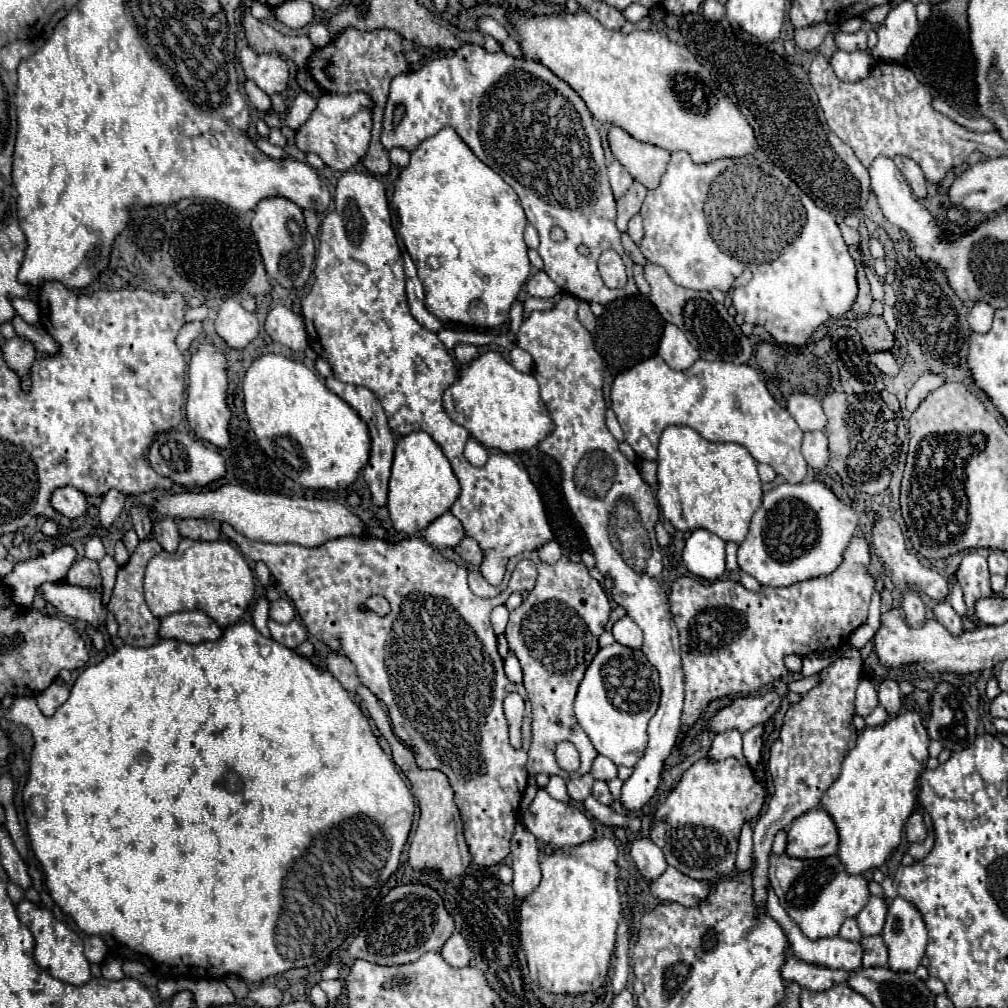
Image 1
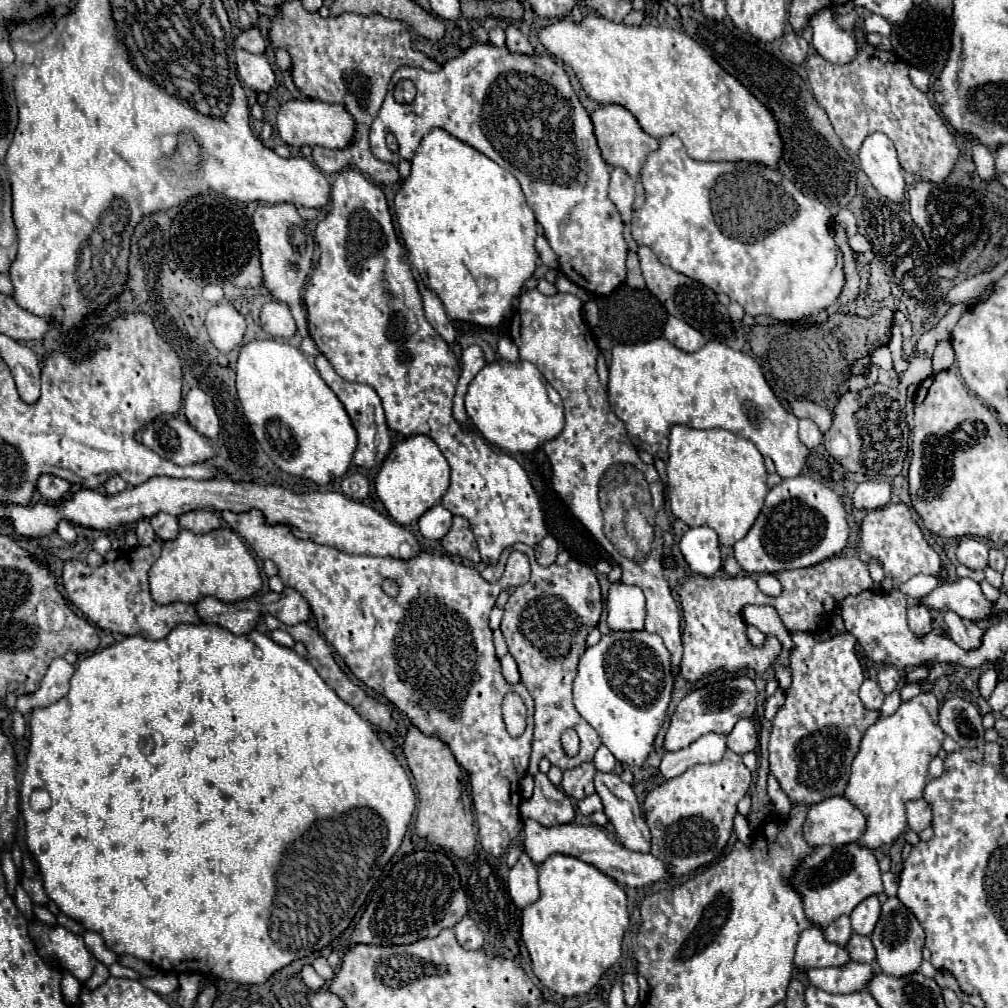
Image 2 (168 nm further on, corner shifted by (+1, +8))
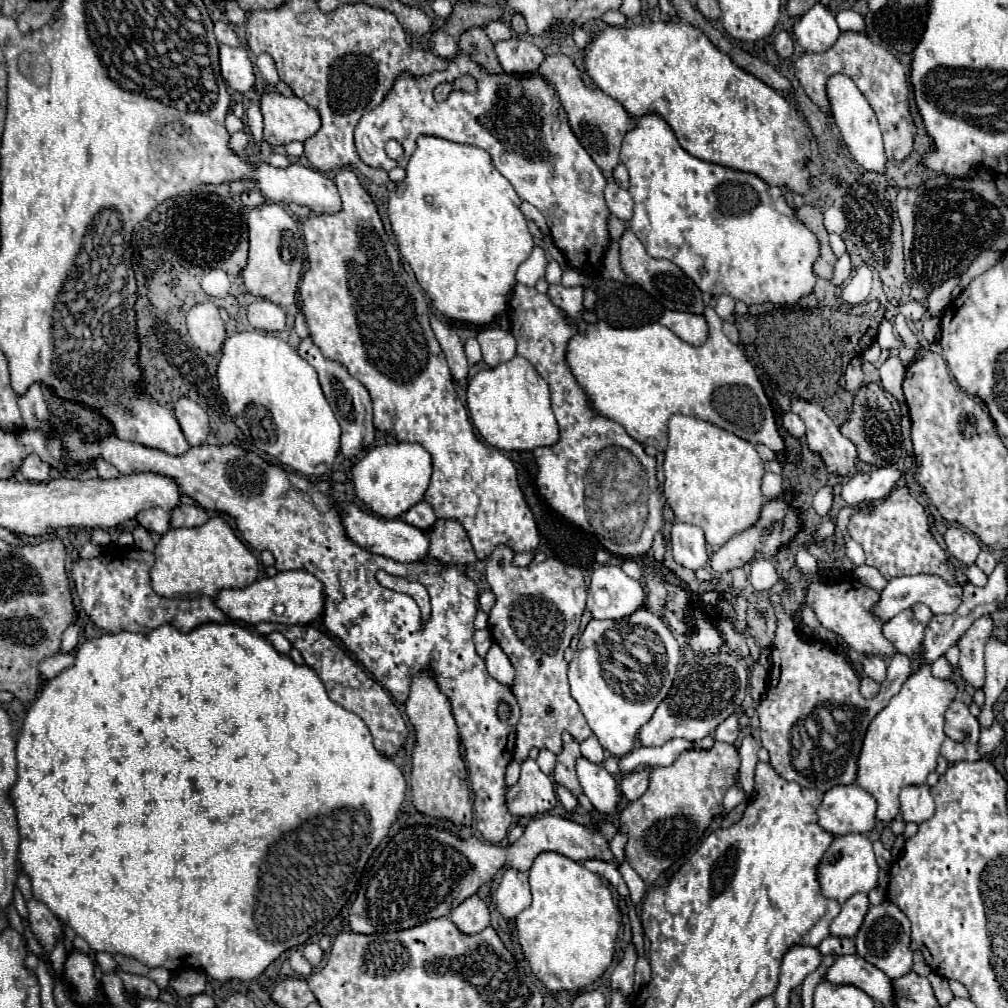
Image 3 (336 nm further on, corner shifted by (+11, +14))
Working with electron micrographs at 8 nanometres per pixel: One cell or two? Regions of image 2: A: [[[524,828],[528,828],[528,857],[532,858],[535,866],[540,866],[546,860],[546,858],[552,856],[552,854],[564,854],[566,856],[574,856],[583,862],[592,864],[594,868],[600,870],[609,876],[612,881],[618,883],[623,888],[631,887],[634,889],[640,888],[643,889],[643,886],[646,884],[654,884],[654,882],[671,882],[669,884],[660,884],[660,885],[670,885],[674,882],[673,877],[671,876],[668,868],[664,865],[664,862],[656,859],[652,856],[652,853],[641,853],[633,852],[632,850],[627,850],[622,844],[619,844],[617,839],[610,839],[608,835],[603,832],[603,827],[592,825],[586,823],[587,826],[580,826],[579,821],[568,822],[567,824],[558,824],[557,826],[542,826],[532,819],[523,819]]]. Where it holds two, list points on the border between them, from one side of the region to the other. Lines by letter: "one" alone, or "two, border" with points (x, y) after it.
A: one

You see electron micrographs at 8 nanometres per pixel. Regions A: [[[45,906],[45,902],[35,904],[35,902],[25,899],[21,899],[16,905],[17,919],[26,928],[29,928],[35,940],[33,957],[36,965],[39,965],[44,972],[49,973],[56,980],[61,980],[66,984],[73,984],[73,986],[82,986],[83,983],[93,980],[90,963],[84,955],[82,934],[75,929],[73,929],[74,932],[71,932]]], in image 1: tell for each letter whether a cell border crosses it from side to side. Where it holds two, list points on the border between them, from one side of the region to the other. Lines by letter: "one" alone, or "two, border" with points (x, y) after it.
A: one

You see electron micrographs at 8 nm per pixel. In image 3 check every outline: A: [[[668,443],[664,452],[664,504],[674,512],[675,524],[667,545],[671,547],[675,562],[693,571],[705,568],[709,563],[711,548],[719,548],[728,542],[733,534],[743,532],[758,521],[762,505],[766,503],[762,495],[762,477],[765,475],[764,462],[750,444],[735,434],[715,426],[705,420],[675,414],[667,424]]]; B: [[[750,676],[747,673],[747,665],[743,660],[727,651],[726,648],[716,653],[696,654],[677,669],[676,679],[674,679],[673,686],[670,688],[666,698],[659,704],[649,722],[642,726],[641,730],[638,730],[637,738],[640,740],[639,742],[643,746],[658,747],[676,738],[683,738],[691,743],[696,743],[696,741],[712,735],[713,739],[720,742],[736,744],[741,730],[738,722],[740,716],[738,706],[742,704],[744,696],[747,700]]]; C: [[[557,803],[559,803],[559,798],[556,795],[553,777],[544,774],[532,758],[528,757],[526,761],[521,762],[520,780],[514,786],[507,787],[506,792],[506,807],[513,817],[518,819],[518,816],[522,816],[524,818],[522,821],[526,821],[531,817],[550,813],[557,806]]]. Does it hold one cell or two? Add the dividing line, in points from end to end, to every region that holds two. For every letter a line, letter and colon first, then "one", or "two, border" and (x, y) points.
A: two, border (675, 521), (696, 524), (702, 530), (706, 544), (710, 548)
B: two, border (737, 713), (734, 712), (728, 715), (711, 734)
C: one

